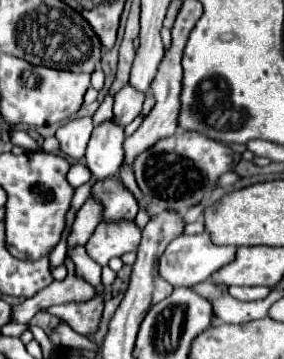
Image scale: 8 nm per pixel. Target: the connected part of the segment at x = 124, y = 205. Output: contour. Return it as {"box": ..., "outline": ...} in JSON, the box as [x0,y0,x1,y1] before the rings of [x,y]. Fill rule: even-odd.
{"box":[92,178,138,220],"outline":[[[106,178],[92,186],[92,198],[102,204],[102,220],[134,220],[138,202],[118,178]]]}

